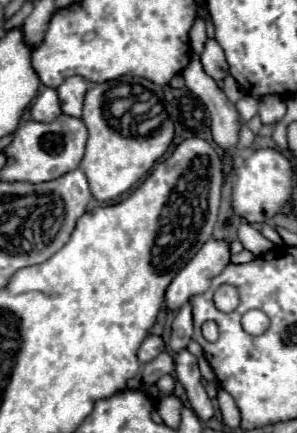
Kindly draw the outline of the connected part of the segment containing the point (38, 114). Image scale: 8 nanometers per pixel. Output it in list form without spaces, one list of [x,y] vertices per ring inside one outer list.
[[[45,87],[33,101],[31,105],[31,117],[35,121],[43,121],[49,123],[53,119],[57,119],[61,115],[61,107],[59,107],[59,97],[57,91],[51,87]]]

